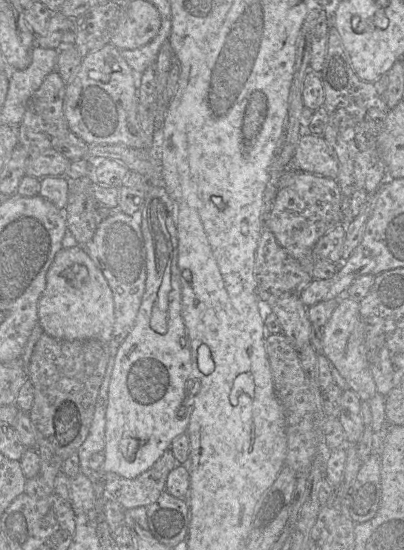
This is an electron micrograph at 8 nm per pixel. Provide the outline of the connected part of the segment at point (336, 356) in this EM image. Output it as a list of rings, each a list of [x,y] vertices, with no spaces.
[[[339,296],[338,303],[327,323],[322,327],[322,353],[336,367],[360,400],[369,401],[377,393],[376,385],[369,369],[365,348],[364,324],[359,303],[349,296]]]

